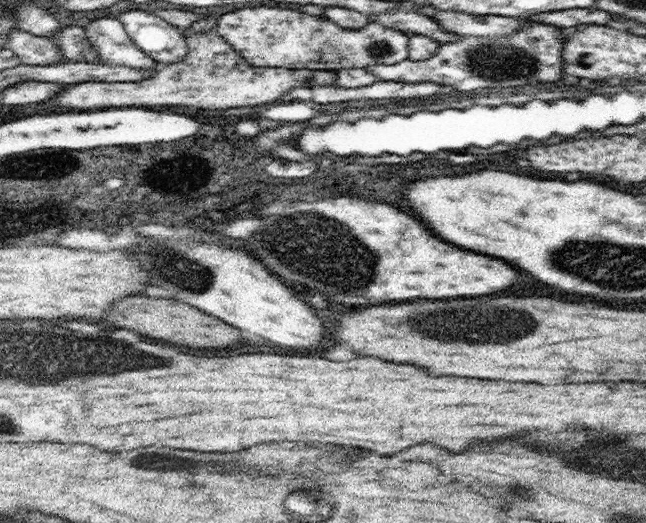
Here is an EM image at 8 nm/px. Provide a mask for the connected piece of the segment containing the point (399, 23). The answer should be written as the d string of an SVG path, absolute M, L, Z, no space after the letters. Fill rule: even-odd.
M384 11L374 14L370 20L376 20L380 24L394 30L400 30L411 35L429 36L440 45L447 42L456 42L462 36L443 30L443 28L432 17L415 11Z

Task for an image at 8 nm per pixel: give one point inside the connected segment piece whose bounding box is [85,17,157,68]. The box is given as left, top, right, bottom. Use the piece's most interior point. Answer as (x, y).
(108, 36)

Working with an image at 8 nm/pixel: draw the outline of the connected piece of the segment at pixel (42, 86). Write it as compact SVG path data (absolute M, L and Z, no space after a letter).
M22 81L9 86L1 92L4 106L20 104L48 104L54 95L63 89L62 84L46 81Z

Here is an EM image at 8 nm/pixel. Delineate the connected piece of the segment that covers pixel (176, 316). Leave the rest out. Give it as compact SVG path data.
M126 296L124 300L118 300L114 308L108 314L108 320L118 326L134 331L136 334L146 334L158 340L168 340L176 344L186 344L192 348L224 348L230 344L240 342L238 328L208 316L200 312L198 308L192 308L178 300L166 300L166 298L144 298L144 296Z

